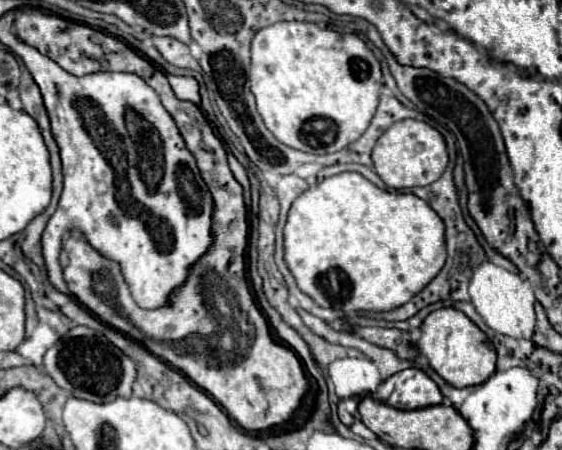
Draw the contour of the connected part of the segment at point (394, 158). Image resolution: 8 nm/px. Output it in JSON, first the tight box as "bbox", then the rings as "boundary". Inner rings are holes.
{"bbox":[373,120,447,190],"boundary":[[[401,120],[383,132],[373,148],[373,170],[381,176],[381,180],[395,190],[427,186],[435,182],[445,166],[447,166],[447,148],[443,136],[421,120]]]}

